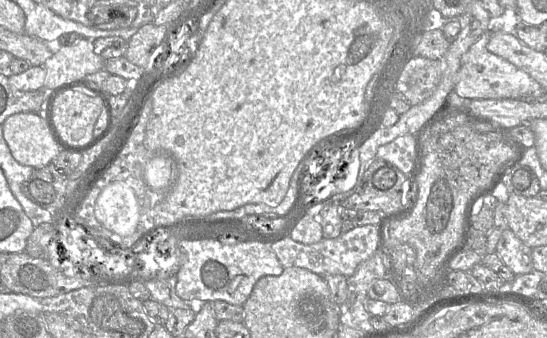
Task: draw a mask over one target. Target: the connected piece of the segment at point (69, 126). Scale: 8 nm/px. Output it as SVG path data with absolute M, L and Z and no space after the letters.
M79 90L61 92L53 103L53 122L60 137L72 146L90 143L101 107L99 97Z

